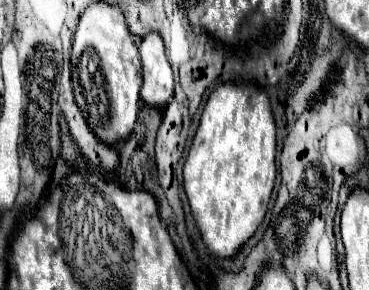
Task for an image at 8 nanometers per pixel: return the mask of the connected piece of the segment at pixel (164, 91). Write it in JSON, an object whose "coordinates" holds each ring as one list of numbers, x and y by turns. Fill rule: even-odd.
{"coordinates":[[150,32,140,44,142,58,142,88,140,96,144,104,162,110,174,92,172,68,164,56,164,44,158,32]]}

